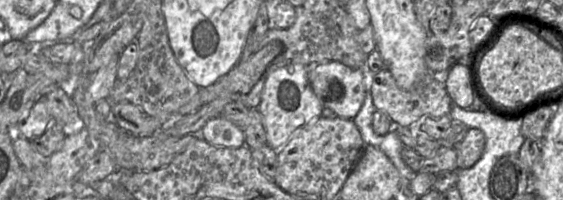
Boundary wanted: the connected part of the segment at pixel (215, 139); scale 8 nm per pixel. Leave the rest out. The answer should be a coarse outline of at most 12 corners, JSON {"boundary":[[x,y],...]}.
{"boundary":[[222,115],[200,136],[219,147],[245,145],[244,130]]}

